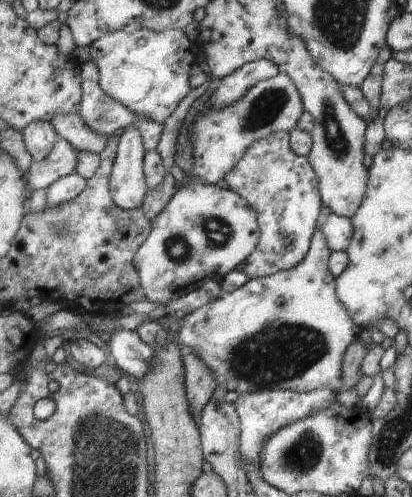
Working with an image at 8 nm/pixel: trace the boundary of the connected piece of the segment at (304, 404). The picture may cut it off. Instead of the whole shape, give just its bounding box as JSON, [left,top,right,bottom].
[235,387,335,471]

